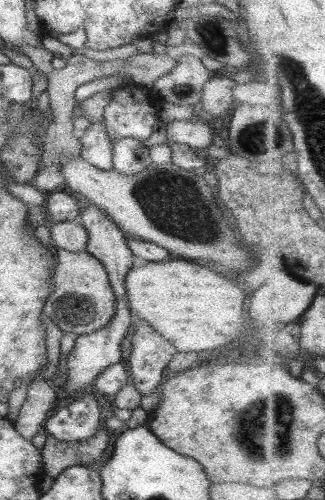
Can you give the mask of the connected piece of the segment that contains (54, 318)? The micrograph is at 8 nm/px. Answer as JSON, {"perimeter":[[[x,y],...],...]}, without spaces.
{"perimeter":[[[58,248],[54,252],[56,260],[53,270],[53,292],[45,300],[42,314],[50,319],[62,333],[70,332],[76,336],[94,333],[108,325],[114,317],[115,294],[109,285],[104,267],[82,252],[68,252]]]}

